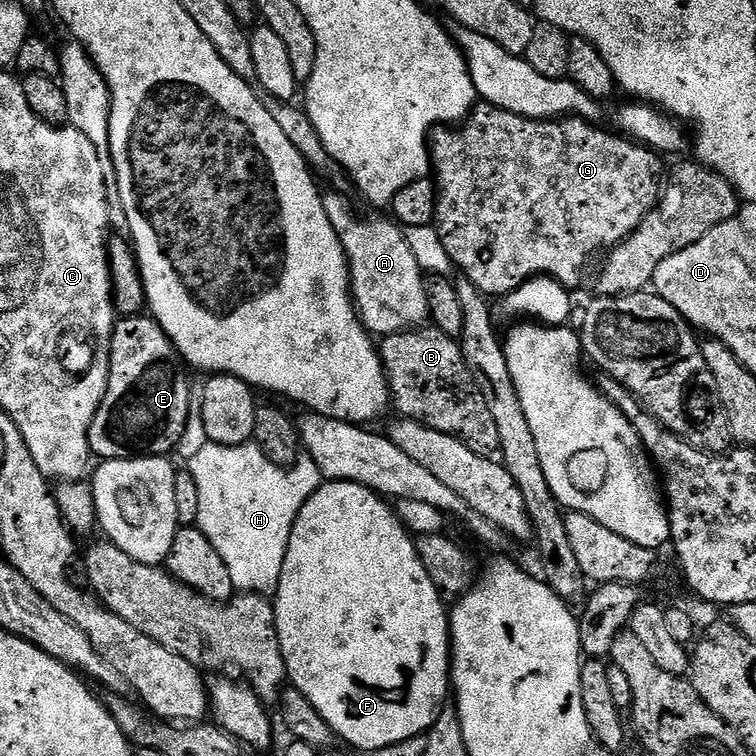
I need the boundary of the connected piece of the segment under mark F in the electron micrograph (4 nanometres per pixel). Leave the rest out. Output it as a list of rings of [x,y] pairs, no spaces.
[[[345,480],[321,483],[320,488],[302,506],[294,522],[294,530],[290,530],[286,562],[282,562],[282,578],[274,593],[274,607],[276,633],[291,687],[297,688],[312,703],[314,710],[322,714],[324,721],[343,743],[345,740],[352,748],[361,748],[368,754],[374,754],[382,746],[402,742],[402,738],[423,736],[432,727],[445,707],[444,699],[450,696],[450,616],[445,601],[440,599],[440,592],[434,582],[430,582],[430,574],[426,574],[426,566],[422,566],[418,558],[415,539],[385,497],[377,496],[366,486]]]

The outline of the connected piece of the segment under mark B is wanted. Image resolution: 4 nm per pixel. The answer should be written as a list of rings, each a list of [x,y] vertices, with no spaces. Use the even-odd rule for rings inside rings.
[[[435,326],[410,328],[379,341],[380,361],[388,378],[391,403],[406,420],[417,420],[430,430],[458,438],[474,454],[495,457],[500,451],[498,429],[462,358],[459,343]]]

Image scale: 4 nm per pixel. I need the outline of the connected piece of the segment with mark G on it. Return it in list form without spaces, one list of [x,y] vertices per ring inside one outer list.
[[[483,102],[477,103],[476,107],[464,117],[462,123],[459,126],[440,126],[431,133],[430,136],[430,168],[434,173],[434,183],[436,186],[436,218],[435,218],[435,230],[438,234],[438,238],[442,238],[442,246],[446,246],[446,254],[450,254],[452,259],[452,267],[459,273],[461,277],[470,282],[474,282],[474,286],[478,286],[478,290],[483,292],[485,296],[489,298],[505,298],[511,295],[512,292],[518,290],[519,287],[523,286],[529,279],[537,276],[551,276],[557,280],[561,286],[569,290],[576,290],[576,287],[584,280],[584,271],[588,268],[588,263],[599,254],[600,251],[603,253],[605,250],[611,250],[616,247],[617,244],[622,243],[626,237],[636,231],[640,227],[642,218],[646,218],[646,214],[650,214],[650,210],[656,207],[656,204],[660,201],[660,194],[662,191],[662,181],[666,176],[666,167],[662,161],[661,153],[631,139],[625,138],[623,135],[617,134],[615,131],[607,132],[604,128],[596,128],[595,123],[581,120],[579,118],[564,118],[559,122],[556,120],[531,120],[530,118],[522,118],[518,114],[510,114],[506,110],[501,108],[495,108],[493,104],[485,104]]]

